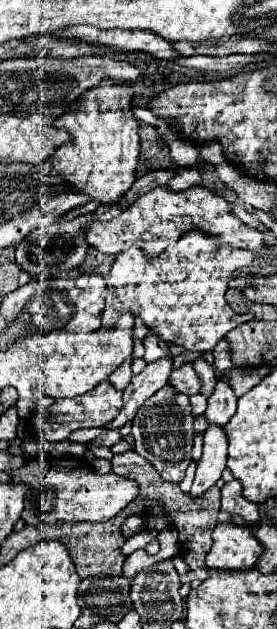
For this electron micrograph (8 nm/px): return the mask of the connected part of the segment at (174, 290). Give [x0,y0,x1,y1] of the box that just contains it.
[104,229,252,351]

